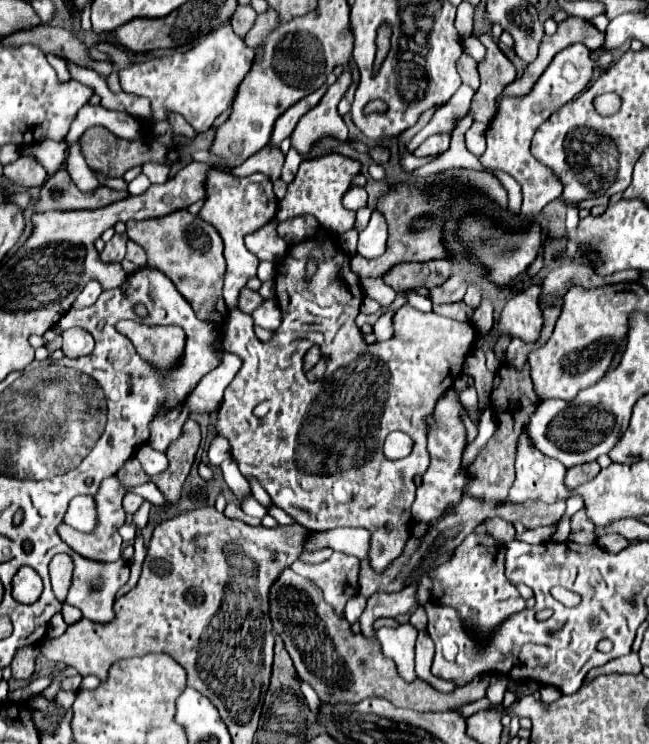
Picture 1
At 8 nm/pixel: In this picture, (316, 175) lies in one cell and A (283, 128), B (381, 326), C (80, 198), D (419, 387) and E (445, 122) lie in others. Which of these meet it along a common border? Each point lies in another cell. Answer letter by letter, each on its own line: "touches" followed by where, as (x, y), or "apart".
A: apart
B: apart
C: apart
D: touches (333, 234)
E: apart

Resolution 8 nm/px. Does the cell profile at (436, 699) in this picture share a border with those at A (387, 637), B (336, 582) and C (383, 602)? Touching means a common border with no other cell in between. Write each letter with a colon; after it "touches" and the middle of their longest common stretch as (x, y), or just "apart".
A: touches (394, 663)
B: touches (317, 588)
C: touches (366, 636)

